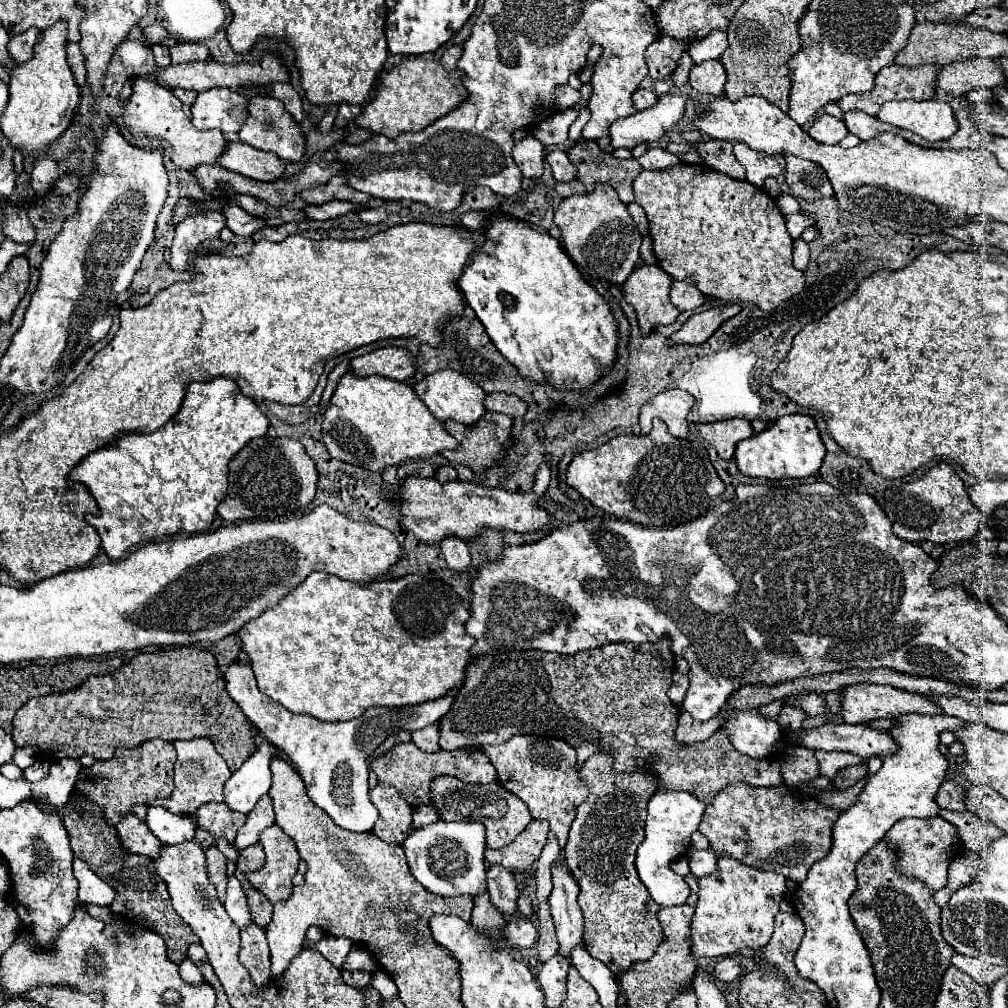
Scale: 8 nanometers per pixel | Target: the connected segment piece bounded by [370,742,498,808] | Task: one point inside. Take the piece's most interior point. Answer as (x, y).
(406, 767)

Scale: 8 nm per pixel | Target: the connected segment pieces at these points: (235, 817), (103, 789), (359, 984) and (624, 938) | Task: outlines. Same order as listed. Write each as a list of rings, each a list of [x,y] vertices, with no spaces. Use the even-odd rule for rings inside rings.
[[[222,802],[204,804],[192,818],[198,822],[202,830],[210,832],[214,838],[224,838],[228,842],[234,842],[236,832],[246,822],[246,816],[242,816],[240,812],[230,812],[230,808],[226,808],[226,804]]]
[[[160,738],[148,740],[134,750],[116,750],[116,756],[110,760],[96,760],[88,768],[80,768],[74,794],[72,794],[72,806],[78,814],[84,812],[84,804],[96,804],[102,810],[102,816],[108,824],[116,826],[122,816],[130,812],[132,804],[146,804],[152,798],[170,796],[172,792],[172,776],[174,776],[174,760],[176,752],[170,742],[164,742]]]
[[[342,970],[342,976],[344,976],[344,982],[348,986],[352,986],[352,988],[366,988],[372,982],[372,974],[370,972],[344,972]]]
[[[594,754],[586,762],[586,768],[582,768],[580,772],[580,778],[588,786],[590,794],[586,802],[582,802],[576,810],[576,820],[572,822],[570,838],[566,844],[566,864],[580,884],[578,906],[584,916],[584,946],[590,952],[590,956],[604,962],[614,972],[614,976],[620,976],[632,964],[648,960],[666,936],[658,922],[660,906],[654,904],[654,900],[650,900],[650,894],[646,888],[642,888],[642,882],[638,880],[634,868],[634,852],[644,836],[642,828],[646,820],[646,804],[648,798],[656,792],[656,778],[644,768],[638,768],[630,774],[616,774],[612,772],[610,764],[610,756]]]

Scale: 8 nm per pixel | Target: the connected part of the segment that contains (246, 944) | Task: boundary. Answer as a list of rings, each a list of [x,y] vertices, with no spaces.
[[[250,924],[240,930],[242,936],[242,948],[240,948],[240,960],[248,968],[252,980],[262,986],[270,982],[270,950],[266,942],[266,934],[260,926]]]

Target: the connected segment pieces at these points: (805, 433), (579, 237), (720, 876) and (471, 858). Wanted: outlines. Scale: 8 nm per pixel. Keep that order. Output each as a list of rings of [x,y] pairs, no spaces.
[[[790,414],[770,424],[764,432],[742,440],[736,446],[734,458],[738,462],[738,470],[746,476],[780,480],[780,478],[806,478],[816,474],[818,468],[822,466],[824,454],[826,448],[820,440],[820,432],[816,428],[814,418],[806,414]]]
[[[598,182],[592,194],[576,194],[562,200],[554,214],[554,222],[562,232],[560,242],[566,254],[574,260],[580,272],[588,274],[590,278],[622,286],[640,262],[638,250],[642,236],[636,228],[636,222],[628,214],[626,206],[618,200],[618,194],[610,184]]]
[[[718,858],[714,874],[698,880],[698,904],[690,924],[690,954],[696,958],[716,958],[736,954],[742,948],[760,950],[772,938],[774,916],[786,890],[786,878],[776,872],[758,872],[736,864],[734,858]]]
[[[438,820],[434,824],[414,828],[400,844],[406,852],[410,872],[424,884],[430,892],[440,896],[460,896],[486,890],[486,866],[484,866],[484,824],[482,822],[446,822]]]

